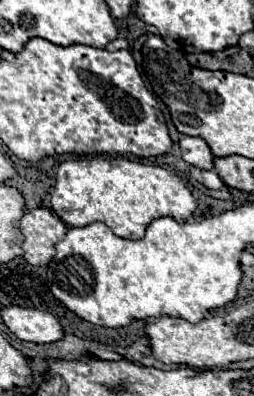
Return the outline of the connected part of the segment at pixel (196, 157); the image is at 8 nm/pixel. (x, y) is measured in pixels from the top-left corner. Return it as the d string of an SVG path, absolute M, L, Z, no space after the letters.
M183 135L179 145L181 145L181 157L189 165L199 167L199 169L213 169L215 155L211 153L209 145L201 137L185 137Z

